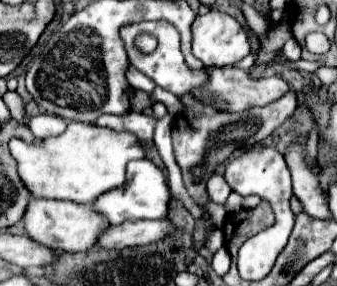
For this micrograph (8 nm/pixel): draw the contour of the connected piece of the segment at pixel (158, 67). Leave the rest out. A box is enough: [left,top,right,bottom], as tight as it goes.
[121,21,207,97]

